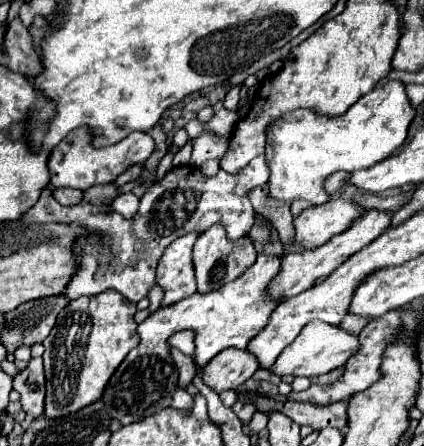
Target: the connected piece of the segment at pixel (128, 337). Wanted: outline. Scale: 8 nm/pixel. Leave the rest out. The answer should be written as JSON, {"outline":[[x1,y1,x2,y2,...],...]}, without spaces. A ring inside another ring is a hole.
{"outline":[[100,293,94,297,78,297,72,299,56,319,54,329,44,339,44,375,46,375,46,417,64,417,68,413,76,413,76,409,82,409,84,405,90,405,92,401,98,401,102,397,104,385,116,371,116,367,124,361,124,357,140,343,140,337,136,333,136,321,134,321,136,305,130,301,124,301,120,293]]}

